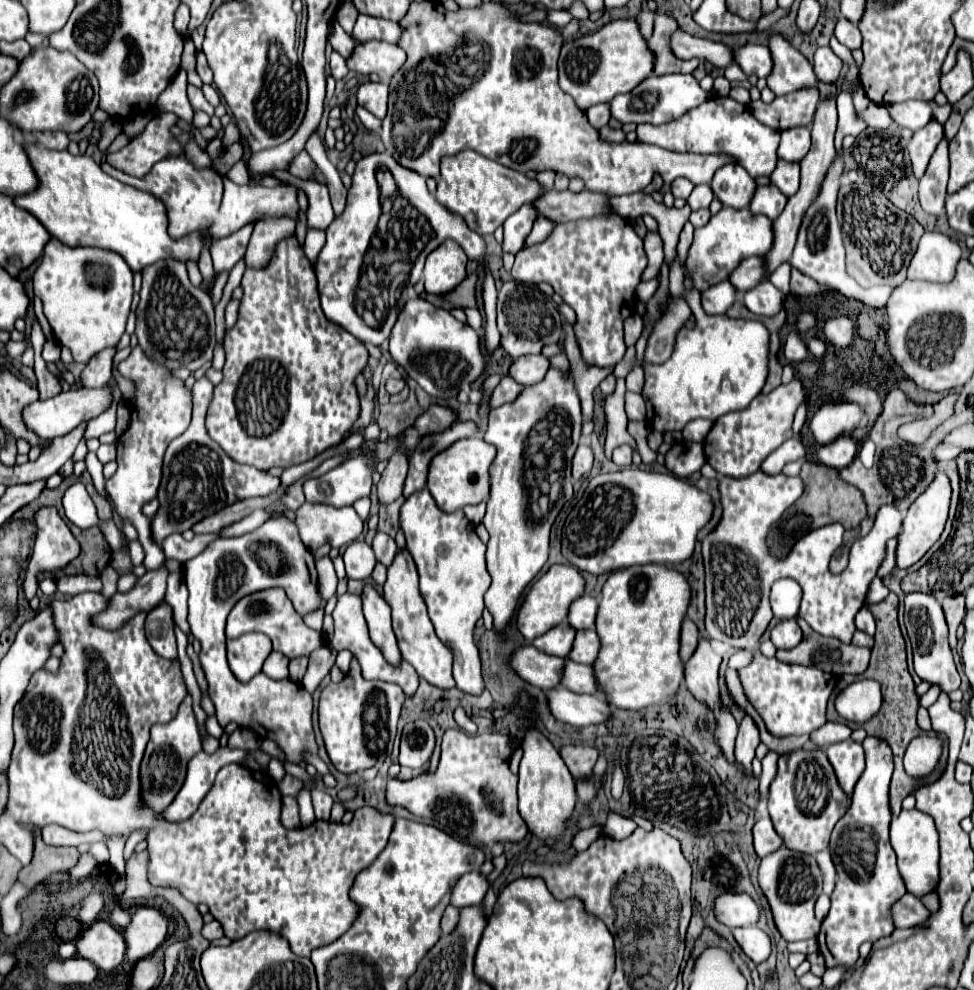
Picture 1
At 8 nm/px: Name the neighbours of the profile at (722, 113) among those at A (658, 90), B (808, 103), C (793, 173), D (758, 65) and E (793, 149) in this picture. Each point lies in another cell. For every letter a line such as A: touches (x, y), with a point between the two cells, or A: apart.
A: touches (676, 117)
B: touches (762, 122)
C: touches (774, 169)
D: apart
E: touches (777, 146)

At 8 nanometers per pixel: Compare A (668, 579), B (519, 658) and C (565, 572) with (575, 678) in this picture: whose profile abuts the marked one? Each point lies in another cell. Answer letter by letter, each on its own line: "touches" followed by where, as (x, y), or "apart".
A: touches (597, 680)
B: touches (562, 672)
C: apart

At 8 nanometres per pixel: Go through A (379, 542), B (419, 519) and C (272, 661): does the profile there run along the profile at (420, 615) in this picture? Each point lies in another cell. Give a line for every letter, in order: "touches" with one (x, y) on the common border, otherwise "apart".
A: touches (394, 557)
B: touches (430, 617)
C: apart

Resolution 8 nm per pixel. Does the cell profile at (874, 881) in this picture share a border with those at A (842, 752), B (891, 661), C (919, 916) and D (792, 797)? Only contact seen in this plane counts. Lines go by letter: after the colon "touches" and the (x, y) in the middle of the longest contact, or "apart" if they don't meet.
A: touches (863, 770)
B: touches (892, 771)
C: touches (893, 907)
D: touches (838, 821)

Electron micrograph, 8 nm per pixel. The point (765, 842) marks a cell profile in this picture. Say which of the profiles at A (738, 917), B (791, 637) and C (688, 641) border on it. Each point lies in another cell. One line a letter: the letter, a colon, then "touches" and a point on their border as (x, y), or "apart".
A: apart
B: apart
C: apart

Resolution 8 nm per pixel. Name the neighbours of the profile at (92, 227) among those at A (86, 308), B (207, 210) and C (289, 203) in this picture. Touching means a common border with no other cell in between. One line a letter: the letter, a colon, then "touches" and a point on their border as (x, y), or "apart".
A: touches (98, 248)
B: touches (154, 196)
C: touches (211, 234)

